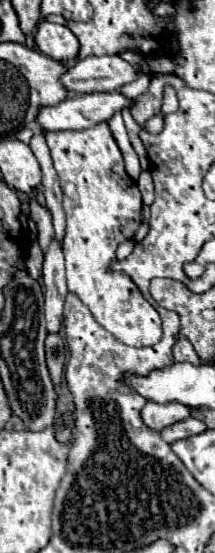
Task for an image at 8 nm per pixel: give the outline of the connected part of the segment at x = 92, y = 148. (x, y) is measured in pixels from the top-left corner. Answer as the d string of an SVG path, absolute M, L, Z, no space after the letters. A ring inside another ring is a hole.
M100 122L86 130L66 130L66 132L46 134L46 142L50 148L50 156L52 156L60 186L68 194L68 196L64 196L64 212L66 212L68 226L66 226L66 236L62 242L68 290L74 292L90 308L96 322L102 328L106 328L122 344L132 346L132 348L154 346L162 338L160 314L152 308L150 302L146 302L146 298L140 294L140 290L138 290L138 298L132 298L134 284L128 276L124 276L122 272L110 270L110 264L116 260L114 252L116 252L118 244L122 244L124 240L132 240L138 226L142 224L142 198L140 198L140 190L136 188L136 182L124 170L124 160L122 160L120 148L116 146L108 124Z

